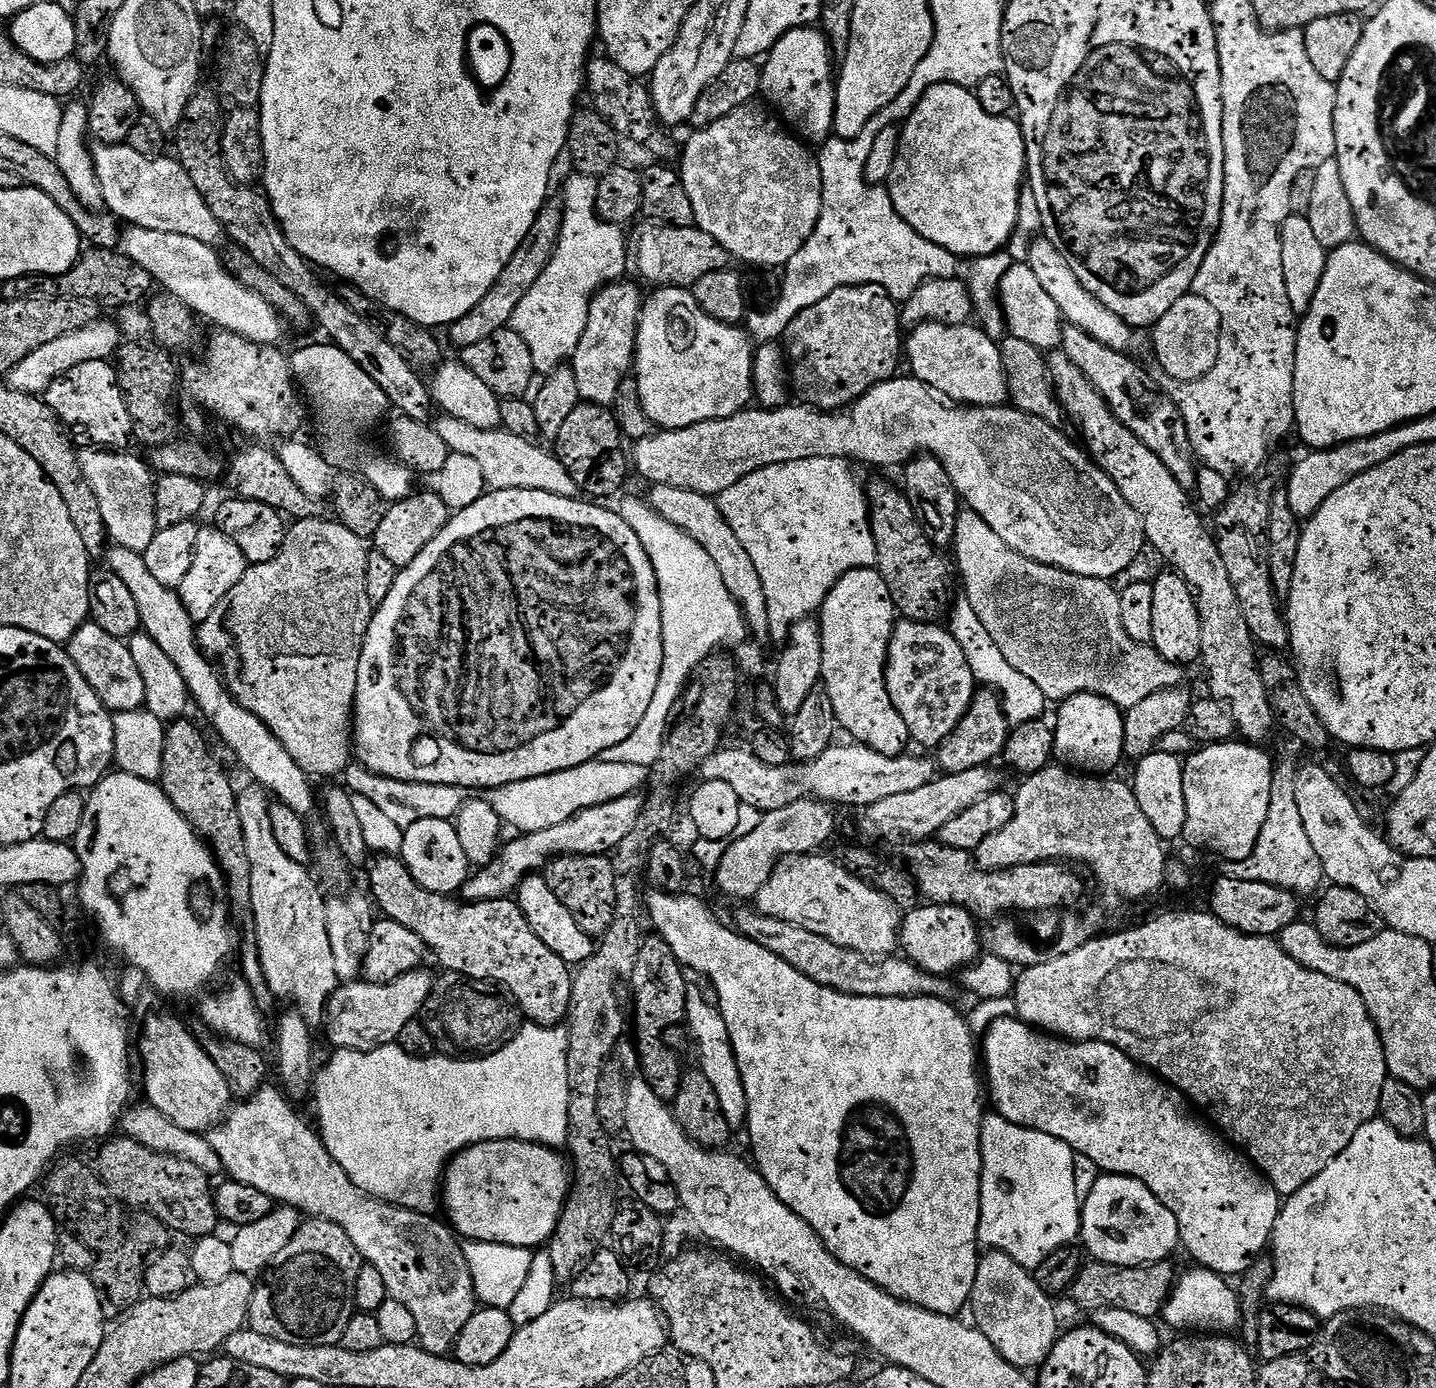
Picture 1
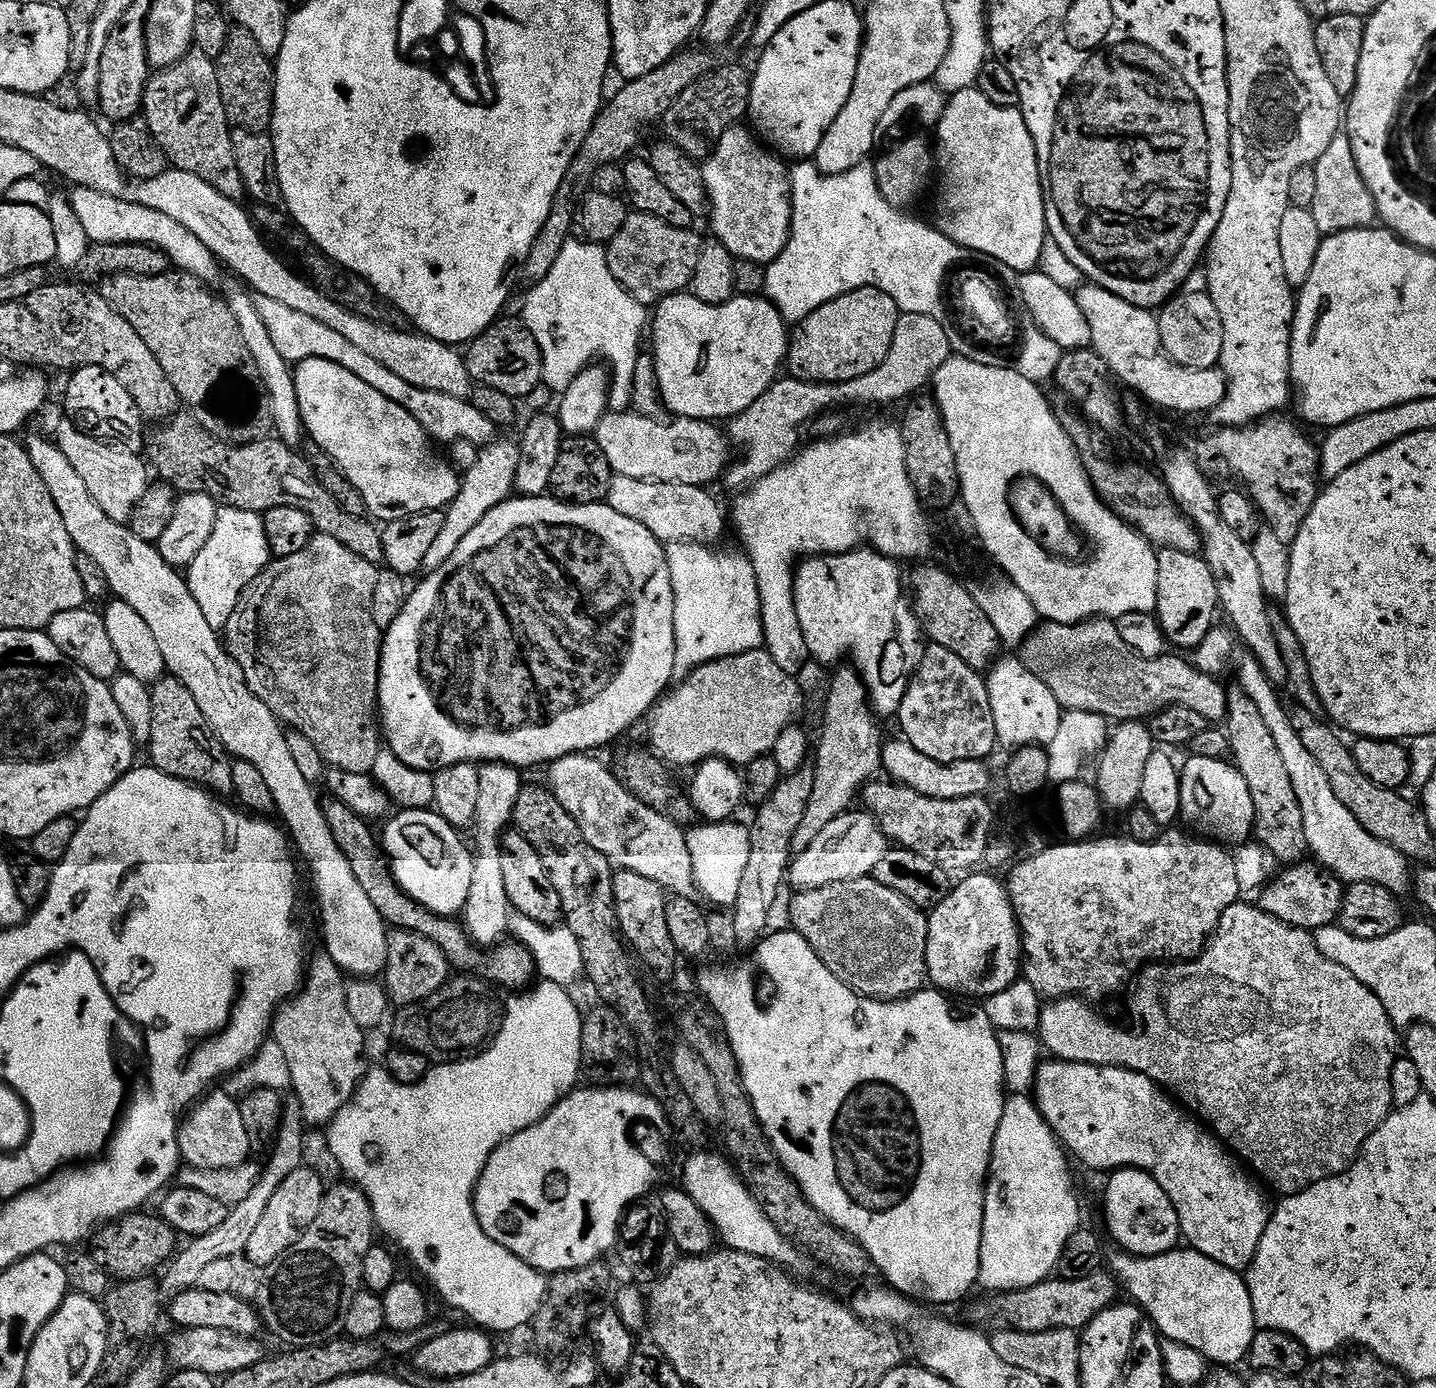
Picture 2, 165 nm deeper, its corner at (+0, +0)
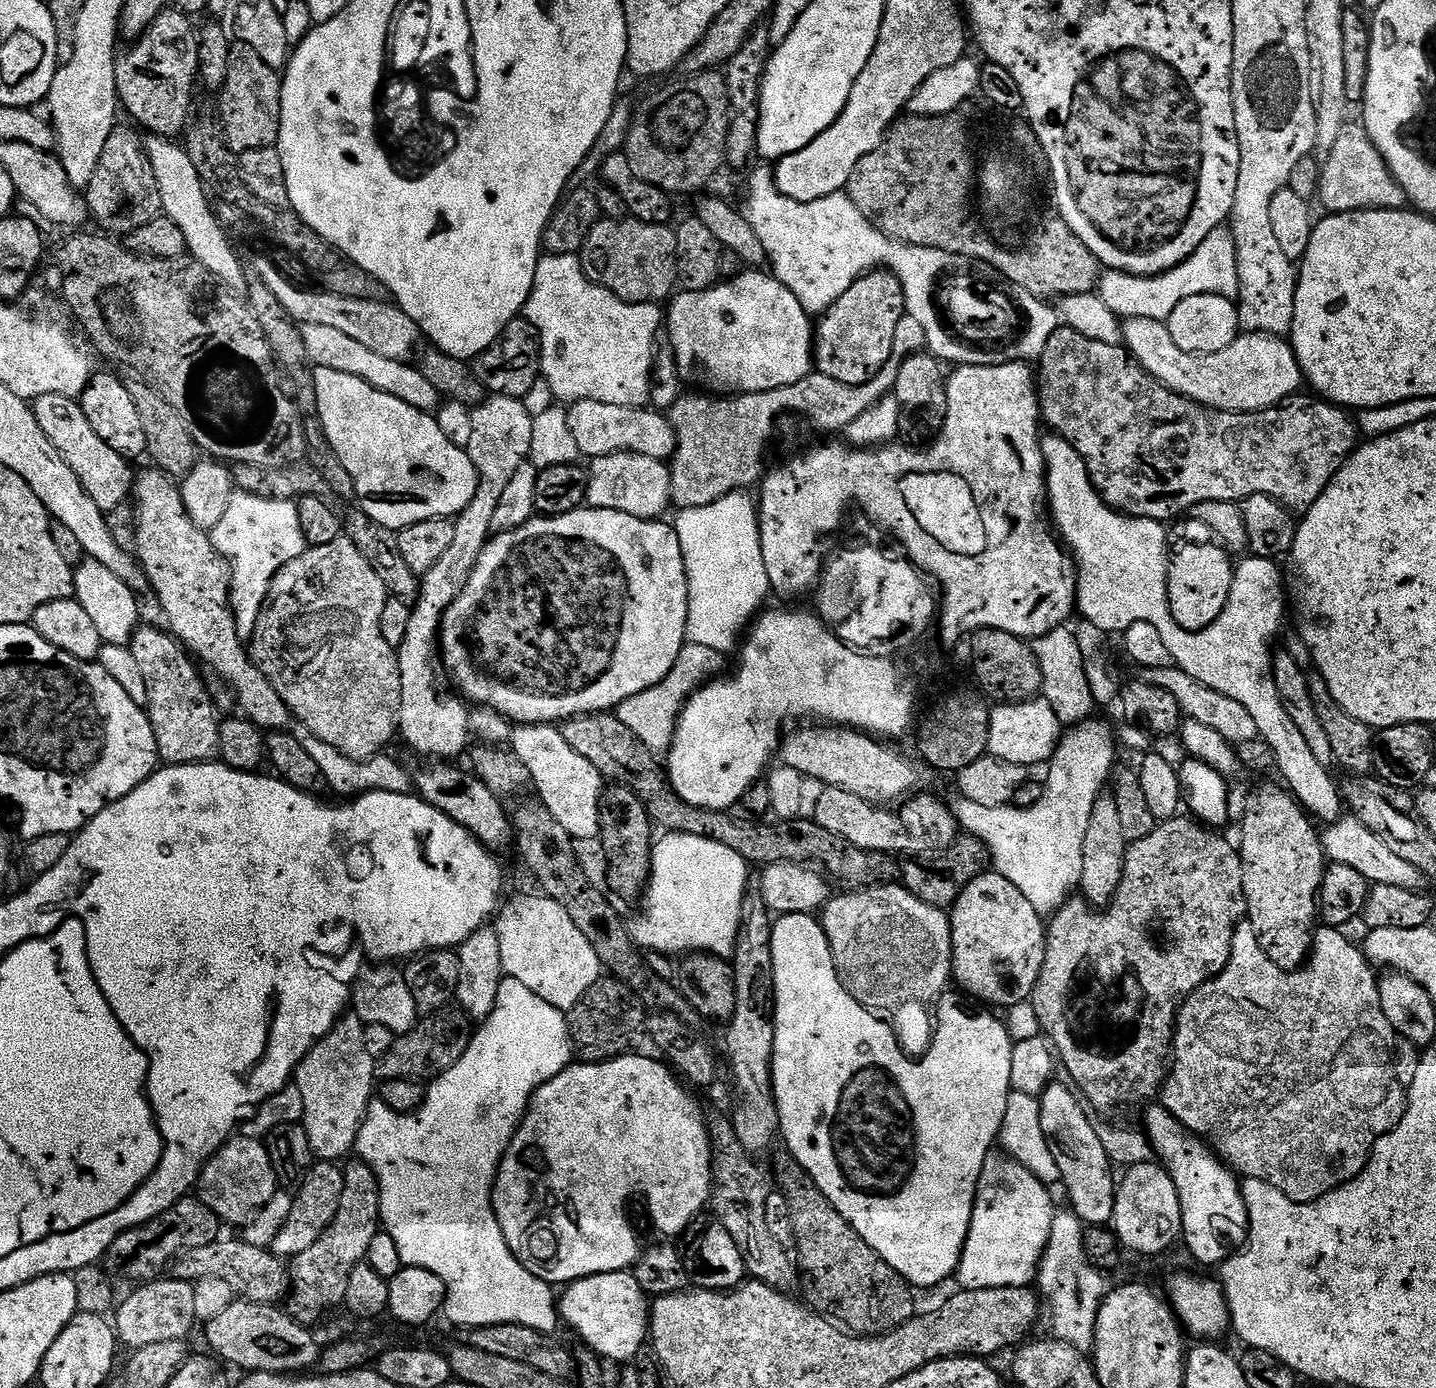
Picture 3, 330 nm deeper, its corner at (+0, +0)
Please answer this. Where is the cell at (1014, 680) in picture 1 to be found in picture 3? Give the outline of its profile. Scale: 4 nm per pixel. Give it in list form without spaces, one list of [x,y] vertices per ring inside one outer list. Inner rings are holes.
[[[1042,696],[1020,704],[998,704],[991,709],[989,755],[996,759],[1026,767],[1047,763],[1064,733],[1064,726]]]

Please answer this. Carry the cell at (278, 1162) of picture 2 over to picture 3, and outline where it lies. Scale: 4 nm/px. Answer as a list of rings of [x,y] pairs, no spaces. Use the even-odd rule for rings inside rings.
[[[157,1278],[133,1288],[136,1289],[125,1300],[123,1297],[119,1301],[114,1312],[116,1339],[123,1347],[125,1344],[128,1350],[135,1350],[142,1346],[155,1346],[158,1342],[189,1339],[192,1327],[198,1324],[194,1314],[193,1281]]]

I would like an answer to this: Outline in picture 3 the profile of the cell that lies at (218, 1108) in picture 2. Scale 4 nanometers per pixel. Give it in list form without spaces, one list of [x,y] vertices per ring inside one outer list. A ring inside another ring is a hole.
[[[245,1134],[233,1135],[232,1139],[205,1164],[198,1181],[198,1198],[225,1225],[244,1226],[253,1221],[260,1211],[275,1198],[278,1191],[274,1166],[270,1162],[267,1147],[259,1139]]]

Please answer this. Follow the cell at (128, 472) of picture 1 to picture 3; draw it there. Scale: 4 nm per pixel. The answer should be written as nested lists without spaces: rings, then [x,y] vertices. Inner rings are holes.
[[[46,394],[39,396],[32,404],[32,412],[38,418],[38,426],[54,442],[54,450],[66,458],[66,466],[78,474],[78,482],[94,498],[98,510],[107,514],[118,506],[122,506],[133,495],[134,492],[134,471],[129,461],[121,452],[114,450],[98,434],[94,434],[94,426],[86,419],[79,399],[63,396],[62,394]]]

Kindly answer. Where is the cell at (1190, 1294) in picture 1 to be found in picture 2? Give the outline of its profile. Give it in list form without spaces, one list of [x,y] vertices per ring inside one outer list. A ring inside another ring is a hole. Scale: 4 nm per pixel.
[[[1118,1246],[1112,1248],[1106,1254],[1109,1271],[1123,1289],[1127,1288],[1131,1295],[1129,1297],[1137,1307],[1144,1310],[1163,1339],[1180,1342],[1182,1345],[1198,1350],[1205,1360],[1216,1366],[1228,1368],[1247,1359],[1258,1325],[1254,1318],[1247,1281],[1237,1269],[1222,1266],[1221,1263],[1214,1262],[1212,1258],[1207,1258],[1193,1248],[1185,1248],[1186,1250],[1175,1248],[1154,1256],[1135,1256]]]

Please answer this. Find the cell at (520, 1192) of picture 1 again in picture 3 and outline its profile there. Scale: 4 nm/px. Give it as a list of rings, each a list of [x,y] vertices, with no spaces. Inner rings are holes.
[[[625,1054],[613,1060],[604,1060],[601,1064],[573,1062],[557,1076],[550,1078],[550,1082],[546,1082],[532,1095],[524,1119],[500,1159],[496,1185],[492,1187],[492,1209],[498,1218],[498,1226],[502,1226],[506,1246],[510,1246],[514,1258],[518,1258],[518,1262],[522,1262],[522,1266],[526,1266],[530,1274],[542,1278],[550,1285],[567,1286],[573,1280],[581,1280],[594,1274],[622,1272],[635,1265],[640,1258],[642,1243],[636,1237],[636,1232],[628,1221],[628,1212],[624,1209],[631,1196],[645,1196],[652,1203],[652,1224],[664,1238],[676,1238],[672,1236],[679,1232],[680,1235],[687,1233],[692,1227],[692,1221],[703,1213],[700,1212],[703,1208],[709,1207],[712,1199],[712,1139],[708,1137],[706,1112],[700,1109],[700,1104],[694,1097],[688,1096],[681,1077],[667,1063],[659,1059],[651,1060],[648,1056],[632,1055]]]

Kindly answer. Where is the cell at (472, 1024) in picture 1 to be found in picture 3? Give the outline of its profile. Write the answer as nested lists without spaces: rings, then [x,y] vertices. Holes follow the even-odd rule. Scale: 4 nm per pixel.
[[[449,1006],[441,1011],[417,1019],[409,1032],[397,1035],[392,1051],[376,1060],[376,1078],[383,1082],[392,1079],[406,1079],[421,1082],[450,1070],[466,1054],[474,1035],[473,1021],[465,1012]]]

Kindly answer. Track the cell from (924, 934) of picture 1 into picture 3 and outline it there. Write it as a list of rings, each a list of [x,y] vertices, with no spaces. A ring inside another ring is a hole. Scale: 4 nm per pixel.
[[[985,870],[978,878],[961,887],[960,896],[950,909],[950,919],[952,922],[952,975],[955,983],[957,985],[960,983],[969,997],[985,1005],[1001,1008],[1000,1010],[1007,1010],[1016,1004],[1025,1003],[1032,995],[1032,987],[1038,982],[1038,974],[1044,965],[1048,938],[1045,921],[1035,912],[1025,895],[1018,890],[1018,886],[1008,882],[996,871]]]

